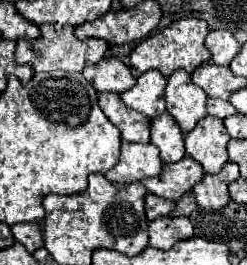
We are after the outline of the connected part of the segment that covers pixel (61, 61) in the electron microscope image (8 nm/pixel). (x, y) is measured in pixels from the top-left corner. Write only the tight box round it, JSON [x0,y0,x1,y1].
[16,25,110,73]

